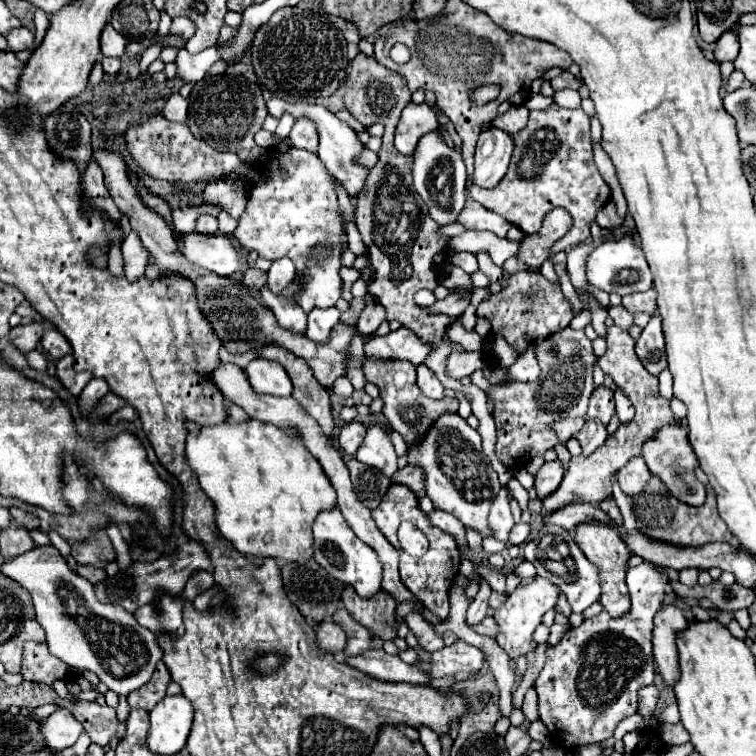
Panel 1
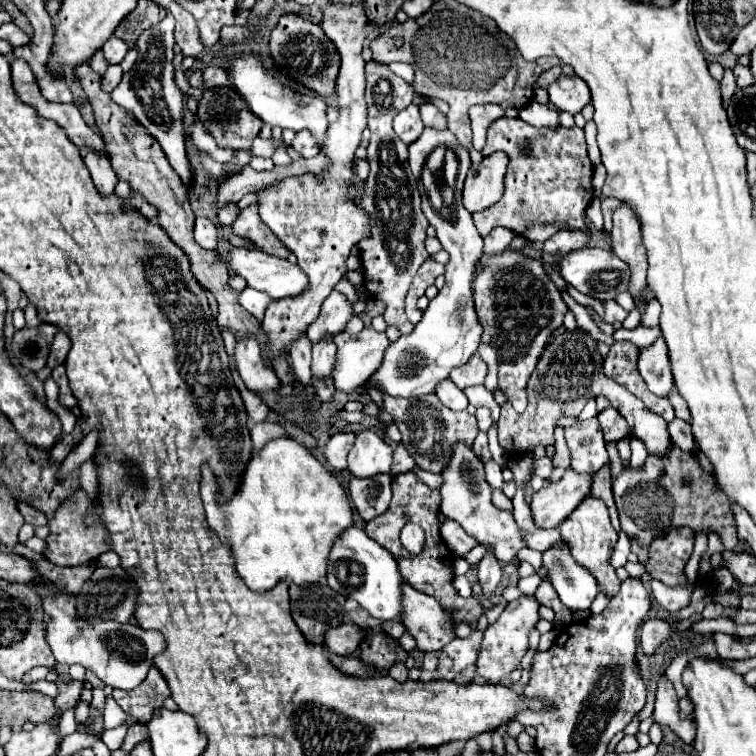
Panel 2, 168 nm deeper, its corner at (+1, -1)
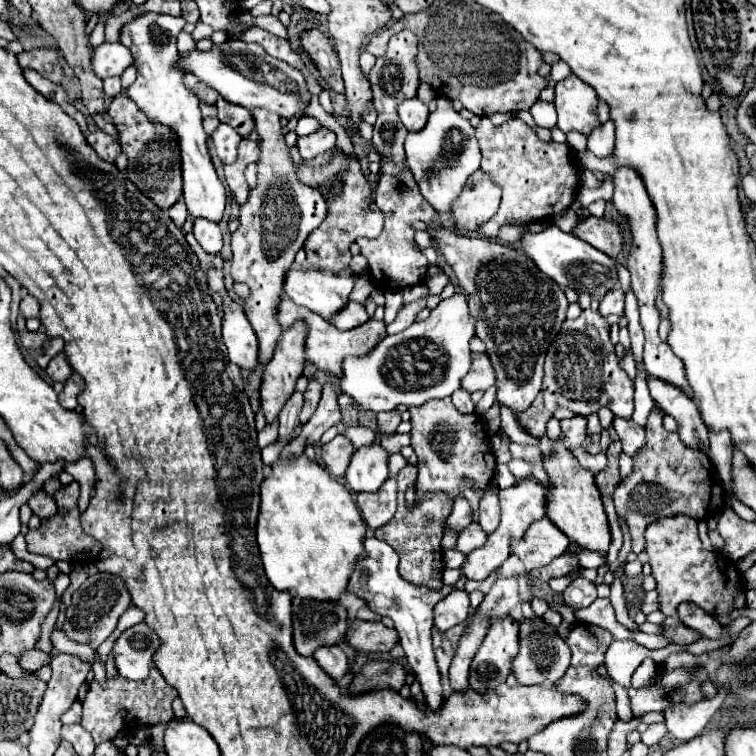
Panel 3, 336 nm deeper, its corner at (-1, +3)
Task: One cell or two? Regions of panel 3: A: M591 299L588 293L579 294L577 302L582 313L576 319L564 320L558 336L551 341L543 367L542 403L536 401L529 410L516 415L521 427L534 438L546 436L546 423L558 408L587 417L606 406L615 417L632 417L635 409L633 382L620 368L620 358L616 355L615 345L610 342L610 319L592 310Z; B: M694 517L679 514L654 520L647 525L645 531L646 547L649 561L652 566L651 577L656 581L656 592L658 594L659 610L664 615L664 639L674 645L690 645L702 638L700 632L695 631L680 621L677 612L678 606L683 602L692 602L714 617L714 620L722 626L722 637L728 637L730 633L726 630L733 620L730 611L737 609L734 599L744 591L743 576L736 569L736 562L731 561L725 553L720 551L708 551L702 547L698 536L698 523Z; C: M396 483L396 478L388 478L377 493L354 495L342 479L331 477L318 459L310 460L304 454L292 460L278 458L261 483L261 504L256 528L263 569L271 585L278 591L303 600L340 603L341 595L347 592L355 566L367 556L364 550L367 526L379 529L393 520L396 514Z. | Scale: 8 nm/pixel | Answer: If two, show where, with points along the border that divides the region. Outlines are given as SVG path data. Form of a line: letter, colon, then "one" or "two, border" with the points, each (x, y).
A: one
B: one
C: two, border (355, 495), (354, 503), (367, 525)

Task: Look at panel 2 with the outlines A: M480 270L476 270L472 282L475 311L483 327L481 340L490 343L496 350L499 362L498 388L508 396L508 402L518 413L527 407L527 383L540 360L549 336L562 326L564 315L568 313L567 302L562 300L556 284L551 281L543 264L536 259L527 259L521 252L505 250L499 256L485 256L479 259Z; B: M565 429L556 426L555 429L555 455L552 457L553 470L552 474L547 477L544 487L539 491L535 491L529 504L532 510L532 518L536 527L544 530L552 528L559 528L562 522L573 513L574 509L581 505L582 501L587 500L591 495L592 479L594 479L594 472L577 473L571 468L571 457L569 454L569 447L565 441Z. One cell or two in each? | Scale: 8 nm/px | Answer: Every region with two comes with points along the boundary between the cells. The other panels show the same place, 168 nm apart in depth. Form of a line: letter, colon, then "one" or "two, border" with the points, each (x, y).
A: one
B: two, border (570, 468), (554, 482), (546, 483)

